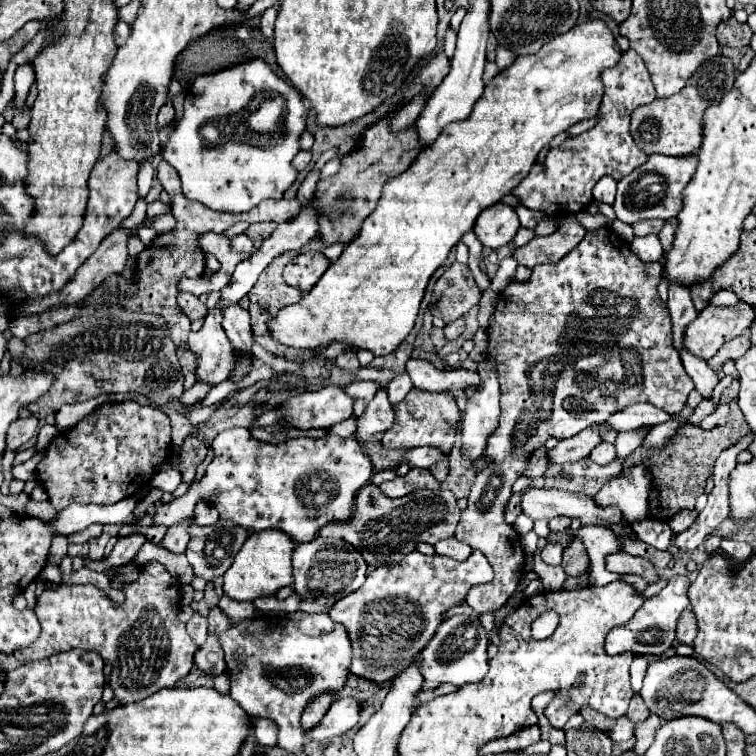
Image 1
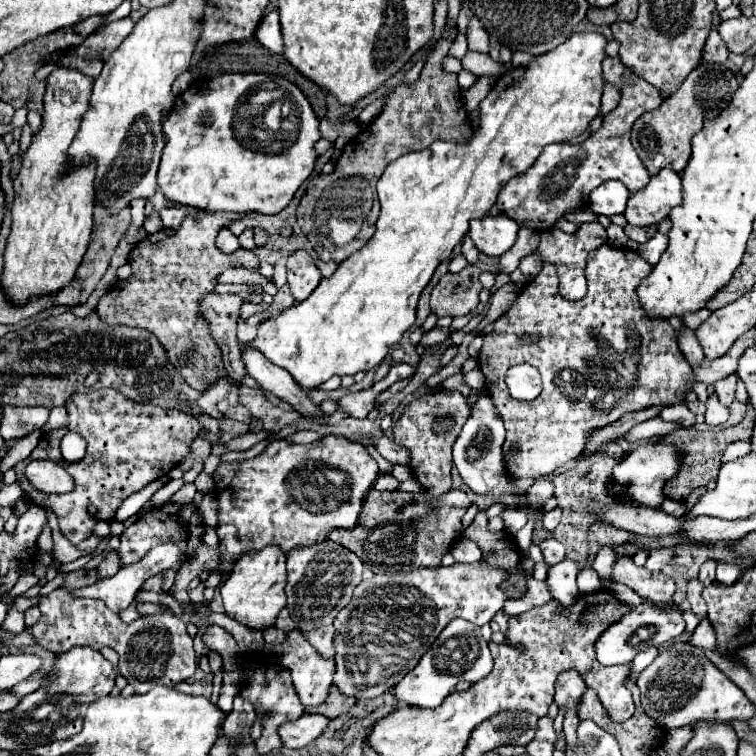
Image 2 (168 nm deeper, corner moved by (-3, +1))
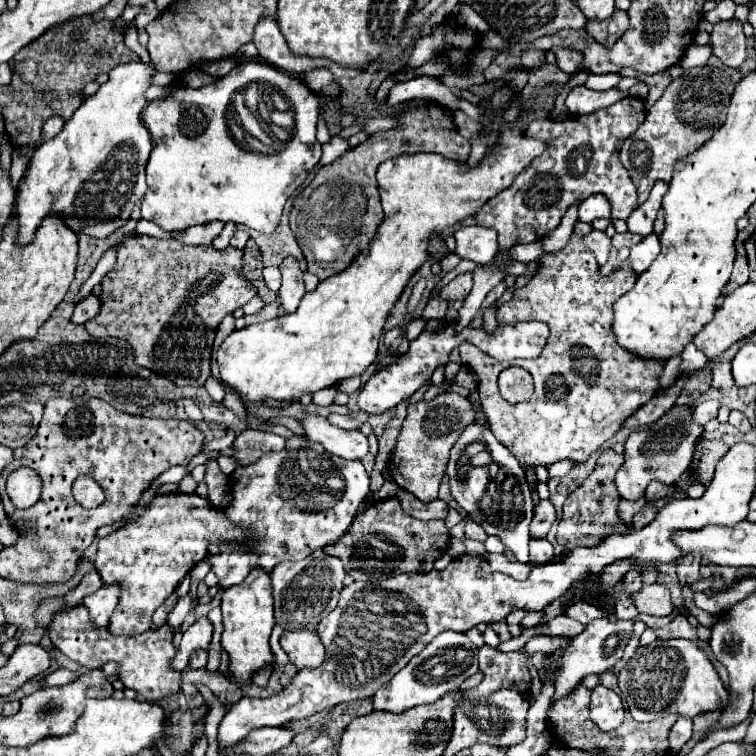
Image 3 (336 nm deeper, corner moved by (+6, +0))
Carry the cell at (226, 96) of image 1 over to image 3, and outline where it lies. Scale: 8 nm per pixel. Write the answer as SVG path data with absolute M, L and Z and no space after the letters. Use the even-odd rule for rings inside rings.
M243 62L239 66L235 66L227 76L219 78L217 82L209 84L209 86L201 86L201 88L175 88L167 98L161 98L161 100L153 100L149 102L149 106L145 108L145 116L143 116L143 122L145 126L149 128L151 136L153 136L153 150L151 150L151 158L149 158L149 164L147 164L147 184L149 184L149 190L141 202L141 216L149 222L155 222L159 228L167 230L167 232L181 232L189 226L195 226L195 224L205 224L205 222L211 222L211 220L221 220L221 222L237 222L237 224L245 224L257 232L263 232L263 234L271 234L277 224L279 224L279 218L281 218L281 212L283 212L283 206L287 202L287 198L295 192L297 186L303 184L303 180L309 176L311 168L319 162L321 158L321 146L317 144L315 140L315 128L317 128L317 118L319 118L319 102L317 102L317 96L305 86L301 84L299 80L279 72L277 68L273 66L267 66L267 64L257 64L257 62ZM251 84L257 84L257 90L259 90L259 96L261 100L269 98L269 110L275 110L275 104L277 104L277 110L279 112L291 112L293 114L293 128L279 128L279 126L271 126L271 140L269 144L263 144L261 142L257 144L259 138L255 138L245 126L243 126L243 120L241 120L241 104L245 100L245 92Z

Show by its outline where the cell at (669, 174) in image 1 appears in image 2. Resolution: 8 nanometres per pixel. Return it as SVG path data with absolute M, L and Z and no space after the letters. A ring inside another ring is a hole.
M664 167L650 179L646 189L630 195L624 217L634 227L658 225L670 209L682 203L682 179L670 167Z

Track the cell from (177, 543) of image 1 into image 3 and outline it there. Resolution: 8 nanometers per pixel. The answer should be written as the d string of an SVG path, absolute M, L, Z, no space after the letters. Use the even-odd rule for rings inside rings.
M105 584L97 592L83 598L83 606L89 608L89 614L91 614L95 626L109 624L109 618L119 602L119 592L121 592L119 584Z

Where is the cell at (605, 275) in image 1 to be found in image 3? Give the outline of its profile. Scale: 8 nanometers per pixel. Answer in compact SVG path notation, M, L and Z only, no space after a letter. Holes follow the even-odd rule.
M573 234L571 240L569 240L569 244L567 244L563 250L553 252L553 254L545 254L545 256L539 260L539 270L537 270L537 274L527 282L527 286L515 290L513 298L497 310L497 322L499 322L499 324L517 324L517 322L525 322L525 320L539 320L539 322L545 322L545 324L549 326L551 334L549 334L547 344L545 344L545 348L543 348L543 352L541 352L539 358L535 358L535 360L519 360L519 362L497 362L495 358L491 358L489 354L483 354L483 352L481 352L477 346L473 346L473 344L467 344L467 342L465 342L465 344L459 346L461 364L463 364L463 366L469 366L469 368L477 374L477 378L479 378L477 392L479 392L479 398L481 398L481 408L483 408L483 412L485 412L489 430L491 430L491 432L497 436L497 440L521 462L521 468L523 468L523 470L535 470L537 466L549 466L549 464L555 464L555 462L559 462L559 460L563 460L563 458L569 458L569 460L573 460L573 462L577 462L577 464L585 462L603 442L607 442L607 440L621 428L621 424L623 424L625 418L629 418L635 410L639 410L643 404L647 404L647 402L653 398L653 394L657 392L657 388L659 388L659 376L661 376L663 370L665 370L665 362L659 362L659 360L653 360L653 358L641 358L641 356L631 354L629 350L625 350L625 348L621 348L621 346L617 344L617 338L615 338L615 334L613 334L613 316L615 316L613 304L619 300L619 296L623 296L627 290L633 288L635 280L637 280L637 274L633 272L633 268L629 266L629 262L625 262L621 268L615 268L615 270L613 270L611 274L607 274L607 276L601 274L599 264L595 262L593 254L591 254L589 250L585 250L585 248L581 246L581 238ZM507 366L521 366L521 368L525 368L525 370L531 372L531 376L533 376L533 380L535 380L535 394L533 394L531 400L527 400L527 402L523 402L523 404L509 404L509 402L505 402L505 400L499 396L497 376L499 376L499 372L501 372L503 368L507 368Z

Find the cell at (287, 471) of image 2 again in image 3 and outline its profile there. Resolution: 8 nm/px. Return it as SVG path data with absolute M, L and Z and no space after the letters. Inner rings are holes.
M293 436L287 440L285 448L281 452L267 452L257 462L249 466L239 466L231 476L231 504L223 508L227 520L235 526L239 526L245 534L249 528L257 534L257 540L249 544L249 538L245 536L243 542L219 542L219 554L209 554L207 560L211 564L211 570L219 578L221 588L229 588L233 584L239 584L247 578L249 570L253 566L261 566L267 572L273 570L283 560L301 560L309 554L313 554L317 548L327 546L329 542L337 542L351 526L357 510L361 508L367 492L369 492L369 474L365 472L365 466L359 460L345 460L339 456L329 454L321 444L303 440L303 436Z

